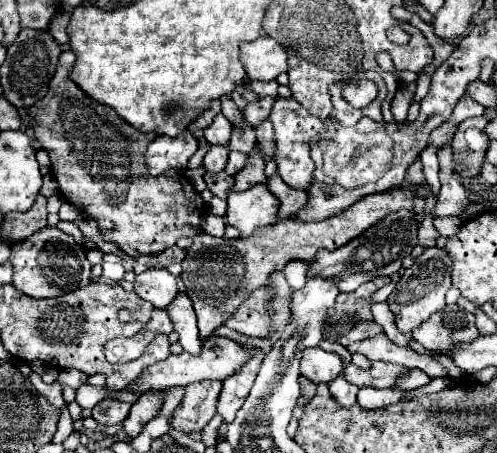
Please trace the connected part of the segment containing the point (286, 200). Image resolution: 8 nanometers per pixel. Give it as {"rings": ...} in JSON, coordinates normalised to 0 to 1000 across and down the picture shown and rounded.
{"rings":[[[563,384],[539,389],[535,411],[563,442],[563,468],[559,468],[563,486],[588,477],[596,464],[604,464],[616,450],[616,424],[612,419],[588,419],[588,411],[579,411],[563,393]]]}

